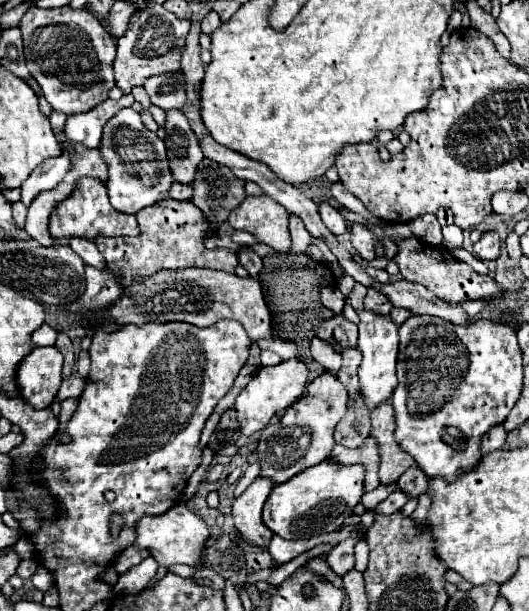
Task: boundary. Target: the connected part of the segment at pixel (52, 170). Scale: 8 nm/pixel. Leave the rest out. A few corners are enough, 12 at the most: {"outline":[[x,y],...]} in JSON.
{"outline":[[70,155],[46,159],[22,183],[22,203],[54,189],[70,171]]}

